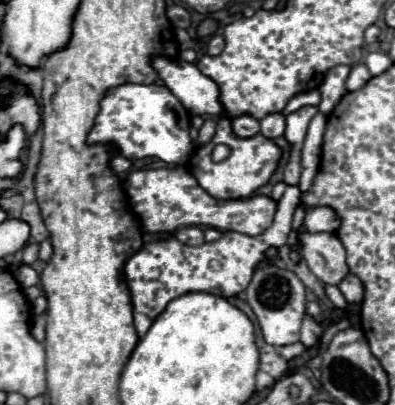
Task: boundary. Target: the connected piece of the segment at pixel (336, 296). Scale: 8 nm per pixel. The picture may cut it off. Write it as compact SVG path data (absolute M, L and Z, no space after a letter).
M326 286L326 296L330 298L330 302L336 306L336 308L346 308L348 302L344 300L342 292L338 290L338 286Z

